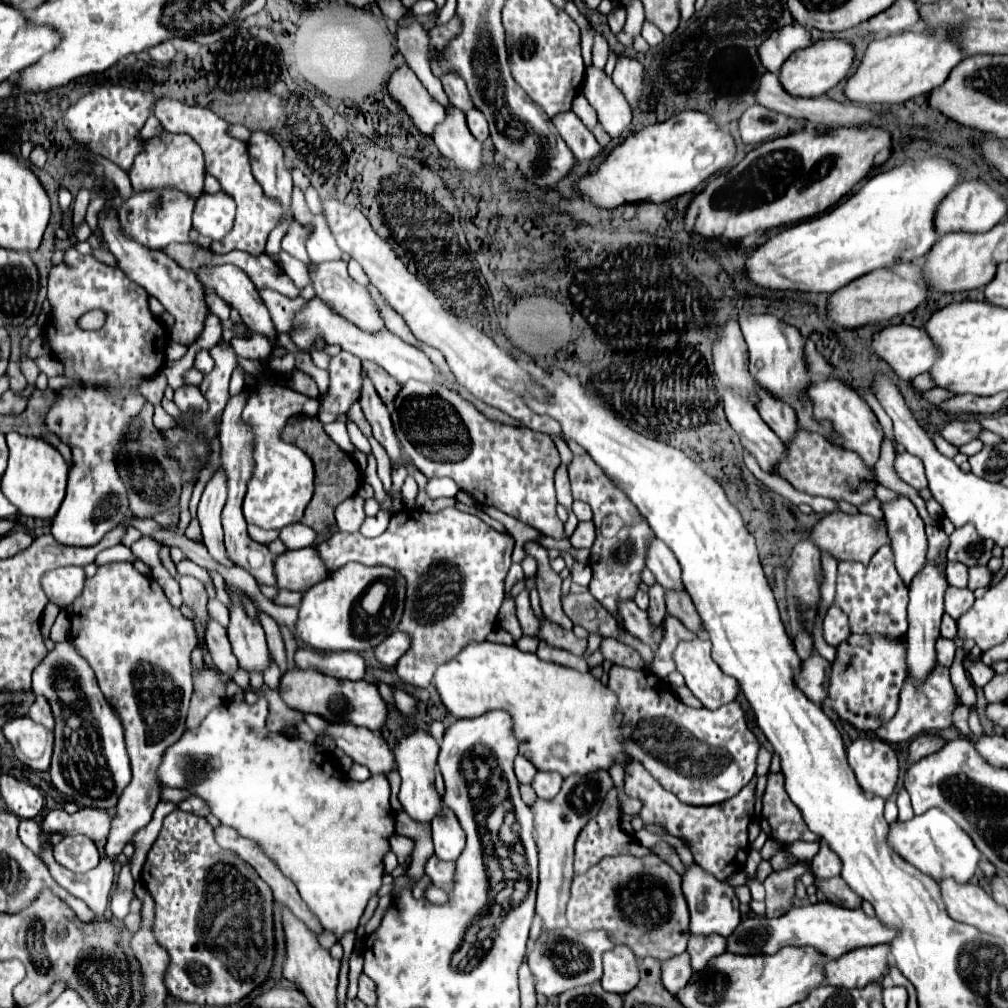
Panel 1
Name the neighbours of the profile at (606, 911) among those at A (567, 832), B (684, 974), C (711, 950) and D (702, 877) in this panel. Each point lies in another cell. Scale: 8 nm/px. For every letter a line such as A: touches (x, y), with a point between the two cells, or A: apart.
A: touches (567, 901)
B: touches (673, 957)
C: touches (687, 944)
D: touches (687, 906)

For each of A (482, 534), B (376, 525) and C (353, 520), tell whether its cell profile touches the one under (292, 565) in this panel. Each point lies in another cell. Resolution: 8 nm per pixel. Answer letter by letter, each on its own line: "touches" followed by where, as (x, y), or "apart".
A: touches (322, 559)
B: apart
C: apart

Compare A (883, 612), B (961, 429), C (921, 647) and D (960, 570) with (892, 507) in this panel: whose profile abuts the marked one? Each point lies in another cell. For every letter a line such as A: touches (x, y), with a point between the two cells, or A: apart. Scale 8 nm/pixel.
A: touches (896, 566)
B: apart
C: touches (917, 573)
D: apart

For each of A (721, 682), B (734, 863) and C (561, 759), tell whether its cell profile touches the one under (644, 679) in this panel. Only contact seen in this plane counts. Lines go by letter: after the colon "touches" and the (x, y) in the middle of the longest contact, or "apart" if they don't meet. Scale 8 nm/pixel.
A: touches (719, 707)
B: touches (676, 795)
C: touches (621, 719)

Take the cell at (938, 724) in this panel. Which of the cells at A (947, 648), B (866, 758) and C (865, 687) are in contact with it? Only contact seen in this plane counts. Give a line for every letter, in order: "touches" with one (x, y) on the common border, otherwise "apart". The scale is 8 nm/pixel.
A: touches (943, 665)
B: touches (881, 739)
C: touches (897, 704)

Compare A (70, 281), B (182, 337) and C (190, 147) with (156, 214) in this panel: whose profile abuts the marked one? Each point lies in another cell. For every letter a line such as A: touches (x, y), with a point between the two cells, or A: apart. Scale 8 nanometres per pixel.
A: apart
B: touches (132, 238)
C: touches (165, 190)

